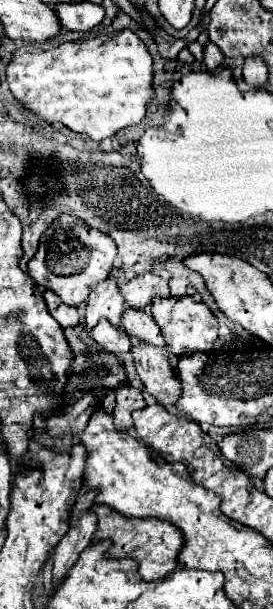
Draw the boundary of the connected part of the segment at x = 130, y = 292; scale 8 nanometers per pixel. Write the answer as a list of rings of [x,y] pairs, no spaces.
[[[152,272],[140,274],[140,276],[132,278],[130,282],[122,284],[120,292],[122,292],[126,304],[132,308],[146,308],[156,294],[170,296],[168,282],[164,278],[160,278],[158,274],[152,274]]]

